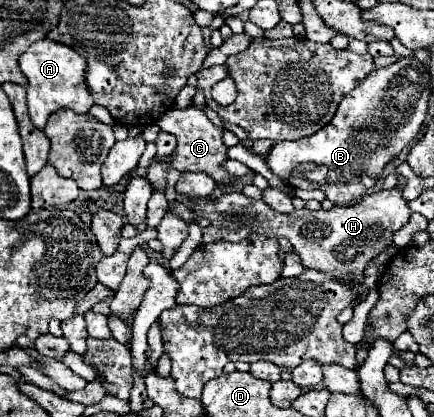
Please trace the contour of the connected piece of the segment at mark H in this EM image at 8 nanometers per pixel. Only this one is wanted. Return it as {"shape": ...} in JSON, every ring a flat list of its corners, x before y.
{"shape":[[398,188,372,192,354,206,334,206,328,212,322,208,316,212,302,208,290,214,278,214,274,212,274,208,266,206,266,202,248,198,240,192,222,194,216,202,212,198,194,198,188,202,188,206,194,210,194,214,198,214,198,218,210,220,210,226,206,226,202,234,206,244,226,238,244,240,252,232,268,238,288,238,306,268,322,270,332,278,354,274,358,278,358,296,362,294,362,270,372,258,388,248,388,244,392,242,392,234,402,228,412,214,408,202]]}

